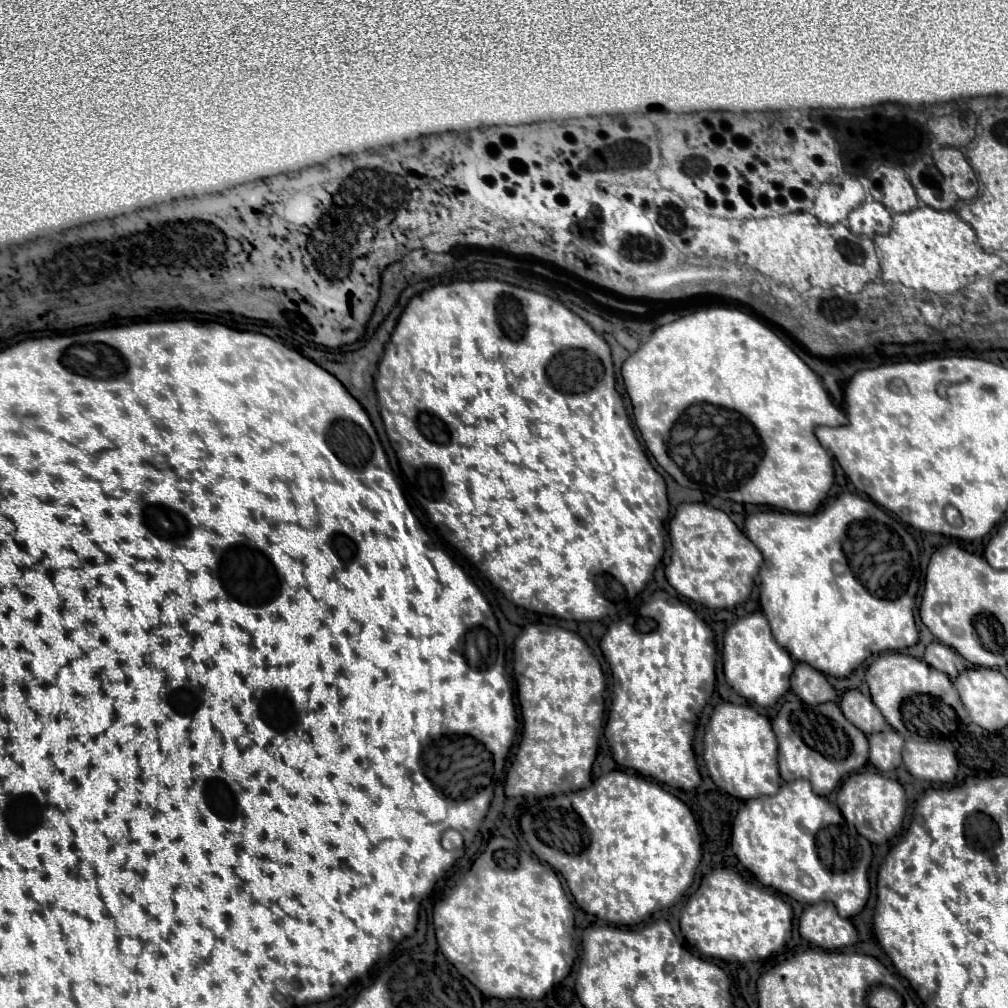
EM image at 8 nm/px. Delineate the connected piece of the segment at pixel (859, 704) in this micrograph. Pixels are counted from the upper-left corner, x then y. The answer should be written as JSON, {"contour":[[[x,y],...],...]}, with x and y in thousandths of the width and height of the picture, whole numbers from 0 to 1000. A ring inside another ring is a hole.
{"contour":[[[841,685],[837,687],[833,694],[833,702],[837,710],[855,726],[865,728],[865,726],[875,726],[881,722],[881,716],[877,714],[875,706],[867,700],[863,690],[857,690],[853,685]]]}

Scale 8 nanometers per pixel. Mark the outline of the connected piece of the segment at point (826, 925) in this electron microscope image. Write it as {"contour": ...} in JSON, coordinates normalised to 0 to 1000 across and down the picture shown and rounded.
{"contour":[[[812,895],[800,899],[794,909],[792,923],[796,931],[817,942],[845,938],[851,931],[847,917],[841,911],[835,911],[825,895]]]}

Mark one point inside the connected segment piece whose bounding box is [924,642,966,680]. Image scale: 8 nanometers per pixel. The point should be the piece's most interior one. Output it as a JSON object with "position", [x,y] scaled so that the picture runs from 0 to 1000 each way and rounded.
{"position":[931,650]}

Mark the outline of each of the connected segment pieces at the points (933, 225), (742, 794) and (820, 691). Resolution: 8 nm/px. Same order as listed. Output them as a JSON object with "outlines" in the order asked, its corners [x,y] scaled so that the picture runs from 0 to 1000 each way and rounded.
{"outlines":[[[[921,204],[905,210],[887,212],[883,232],[867,236],[873,248],[873,266],[877,280],[893,280],[907,288],[948,290],[962,280],[982,274],[994,258],[976,250],[968,242],[968,232],[946,208],[933,210]]],[[[714,696],[708,702],[698,728],[698,756],[714,784],[733,794],[768,790],[774,782],[770,748],[772,736],[760,710],[752,708],[746,700],[726,696]]],[[[792,657],[788,661],[784,681],[786,681],[786,687],[800,698],[815,698],[821,694],[829,694],[829,687],[821,679],[819,671],[798,657]]]]}

